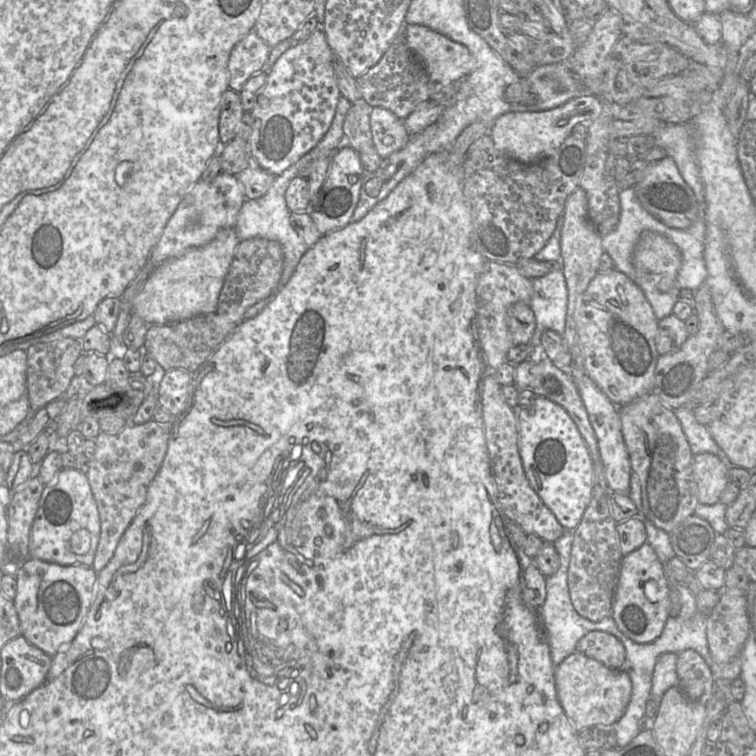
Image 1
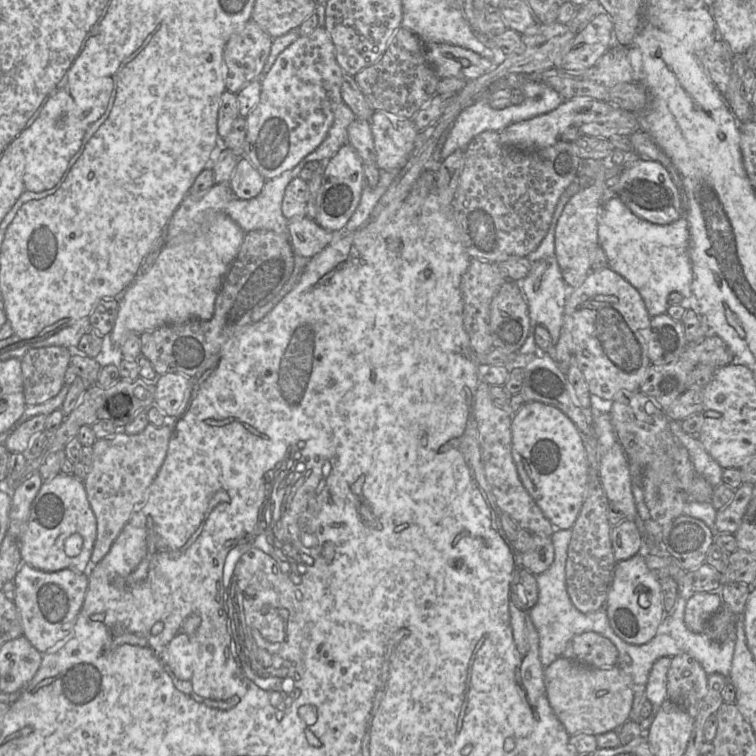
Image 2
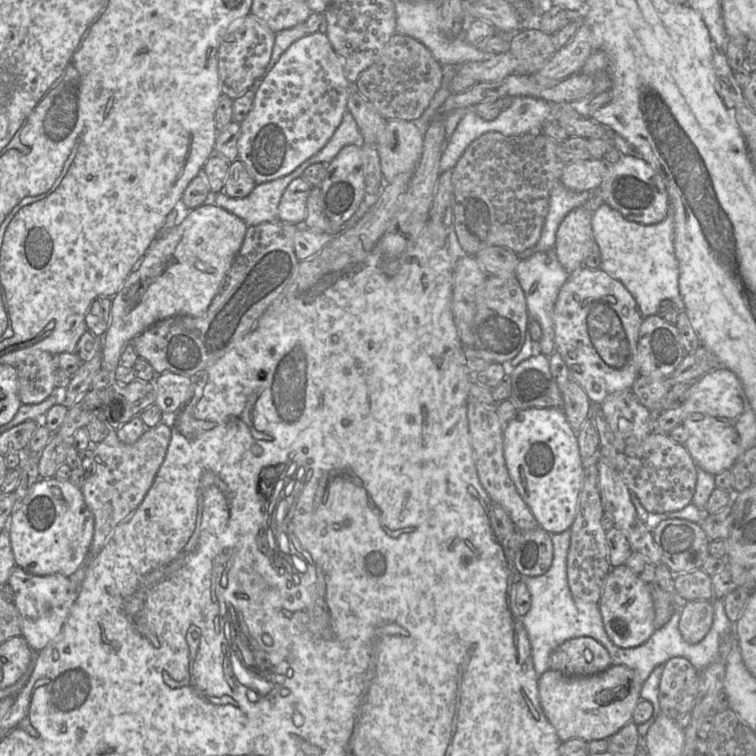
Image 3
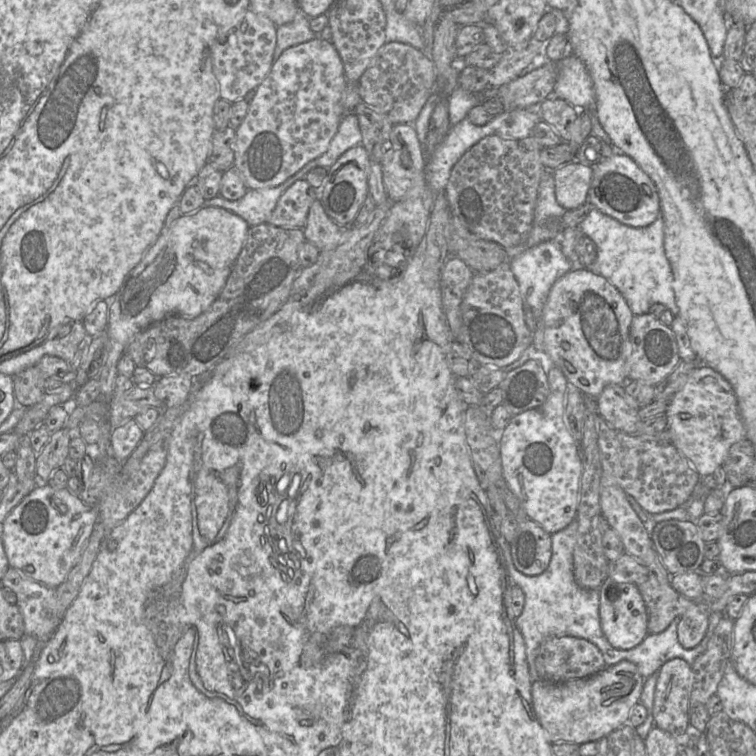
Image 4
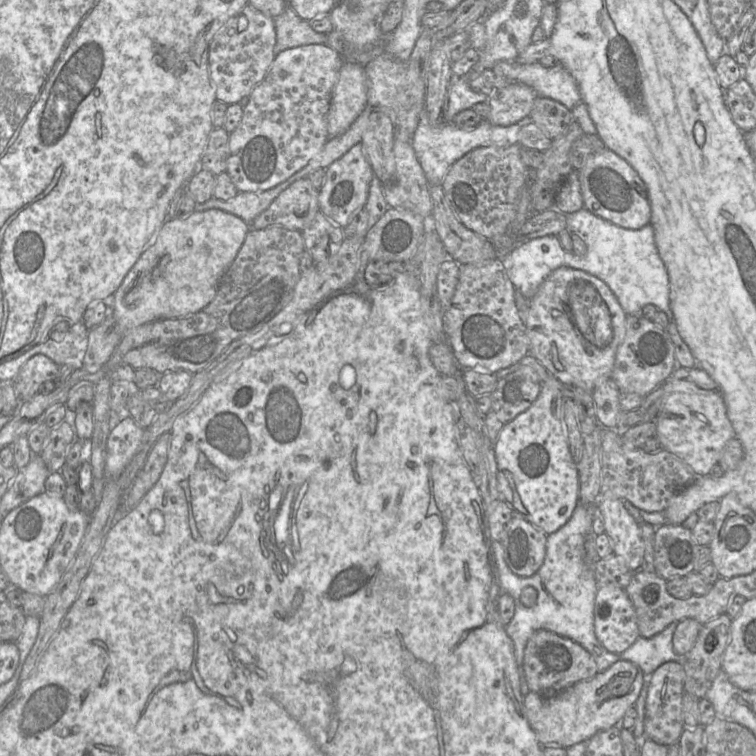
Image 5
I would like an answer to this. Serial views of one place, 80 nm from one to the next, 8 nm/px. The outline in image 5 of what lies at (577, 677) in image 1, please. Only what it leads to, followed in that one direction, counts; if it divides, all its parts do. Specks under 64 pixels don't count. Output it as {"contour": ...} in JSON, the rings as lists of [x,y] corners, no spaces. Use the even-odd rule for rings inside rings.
{"contour":[[[625,660],[617,661],[594,677],[579,681],[551,697],[529,690],[523,697],[525,717],[540,745],[567,748],[620,722],[627,709],[637,701],[643,681],[644,673],[639,666]]]}

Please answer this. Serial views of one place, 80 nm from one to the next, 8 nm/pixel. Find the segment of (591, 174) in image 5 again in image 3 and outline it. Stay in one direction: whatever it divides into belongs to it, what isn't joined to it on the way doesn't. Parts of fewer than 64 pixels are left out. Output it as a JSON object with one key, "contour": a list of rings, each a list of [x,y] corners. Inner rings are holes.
{"contour":[[[622,154],[616,163],[607,166],[607,172],[598,189],[604,204],[632,222],[653,225],[662,221],[670,211],[663,178],[640,157]]]}

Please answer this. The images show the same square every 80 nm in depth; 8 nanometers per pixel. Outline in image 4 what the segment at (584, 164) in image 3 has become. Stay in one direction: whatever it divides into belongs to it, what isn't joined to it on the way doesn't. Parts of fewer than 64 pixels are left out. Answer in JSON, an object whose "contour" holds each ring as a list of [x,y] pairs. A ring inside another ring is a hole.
{"contour":[[[578,161],[557,168],[554,180],[558,204],[568,211],[582,206],[588,199],[592,175],[592,167]]]}

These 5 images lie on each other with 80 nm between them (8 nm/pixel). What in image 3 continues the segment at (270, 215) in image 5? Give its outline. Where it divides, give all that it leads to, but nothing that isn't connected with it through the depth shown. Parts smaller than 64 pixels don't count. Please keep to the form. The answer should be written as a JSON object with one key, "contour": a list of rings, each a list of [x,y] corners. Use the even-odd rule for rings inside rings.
{"contour":[[[303,178],[294,179],[285,189],[278,205],[278,220],[302,225],[306,218],[306,205],[312,186]]]}

